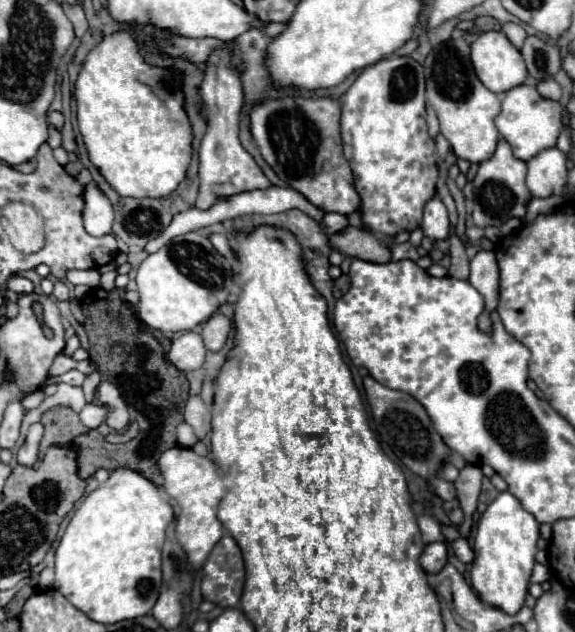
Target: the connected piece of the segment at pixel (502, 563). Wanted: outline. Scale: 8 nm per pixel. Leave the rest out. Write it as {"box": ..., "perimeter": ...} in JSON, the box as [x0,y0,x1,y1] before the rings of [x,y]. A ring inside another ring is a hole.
{"box":[472,492,540,614],"perimeter":[[[500,492],[496,500],[486,508],[478,520],[474,536],[474,562],[472,562],[472,588],[478,592],[480,600],[504,610],[506,614],[516,614],[524,606],[528,592],[528,580],[534,566],[536,542],[540,538],[540,524],[536,518],[522,508],[522,504],[510,494]]]}

